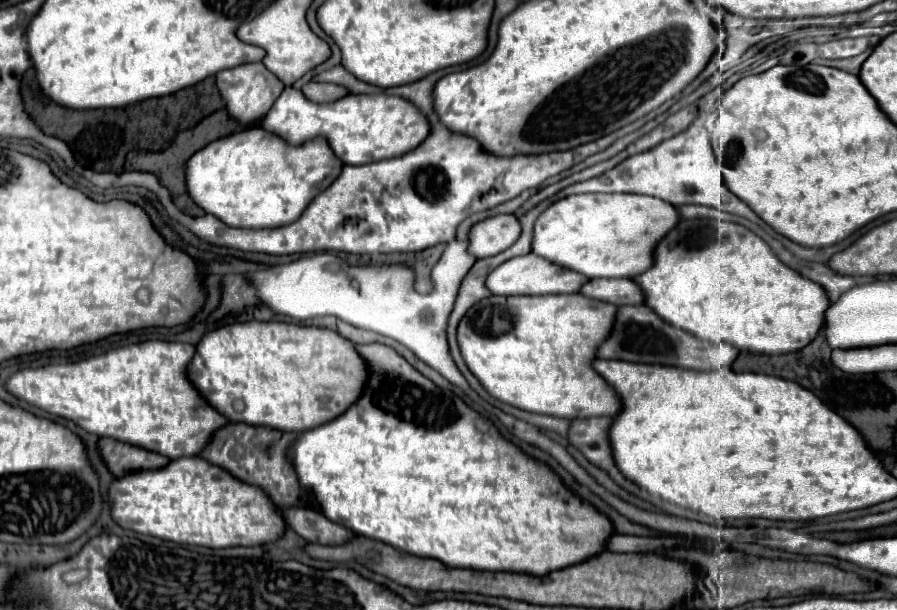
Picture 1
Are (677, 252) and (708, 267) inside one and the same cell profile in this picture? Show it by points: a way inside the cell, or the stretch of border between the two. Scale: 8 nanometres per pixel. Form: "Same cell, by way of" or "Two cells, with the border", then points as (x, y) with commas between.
Same cell, by way of (694, 255)

